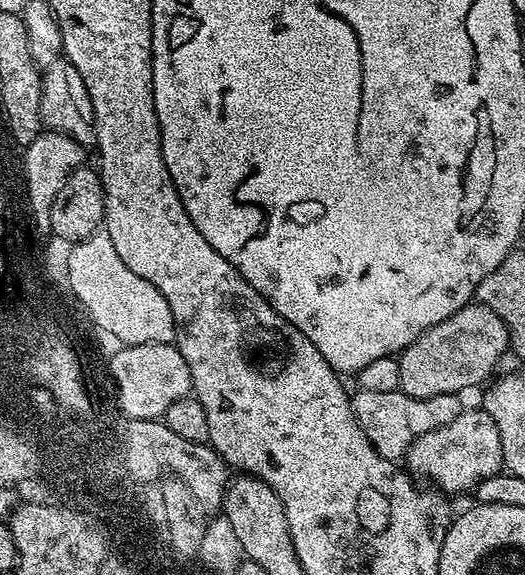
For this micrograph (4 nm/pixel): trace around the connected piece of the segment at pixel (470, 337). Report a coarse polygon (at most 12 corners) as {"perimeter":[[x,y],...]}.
{"perimeter":[[454,307],[399,354],[400,391],[464,393],[498,371],[507,326]]}

